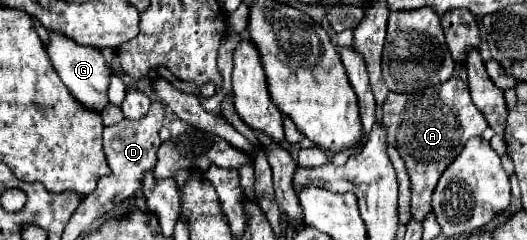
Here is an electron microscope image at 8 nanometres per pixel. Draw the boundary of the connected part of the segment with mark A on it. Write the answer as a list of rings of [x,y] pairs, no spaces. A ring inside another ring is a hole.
[[[450,78],[448,82],[428,88],[420,94],[396,94],[390,92],[384,100],[384,118],[388,126],[388,144],[392,144],[406,162],[410,174],[410,212],[414,220],[424,220],[432,210],[432,192],[440,174],[460,154],[468,138],[480,136],[488,122],[480,110],[476,110],[468,84],[462,78]]]

